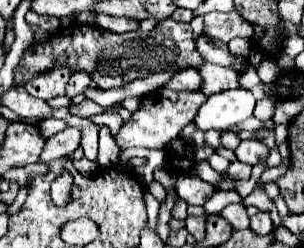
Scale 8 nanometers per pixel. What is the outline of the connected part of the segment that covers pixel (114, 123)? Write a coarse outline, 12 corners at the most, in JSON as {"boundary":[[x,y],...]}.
{"boundary":[[113,110],[88,119],[109,126],[113,136],[121,128],[121,116]]}

